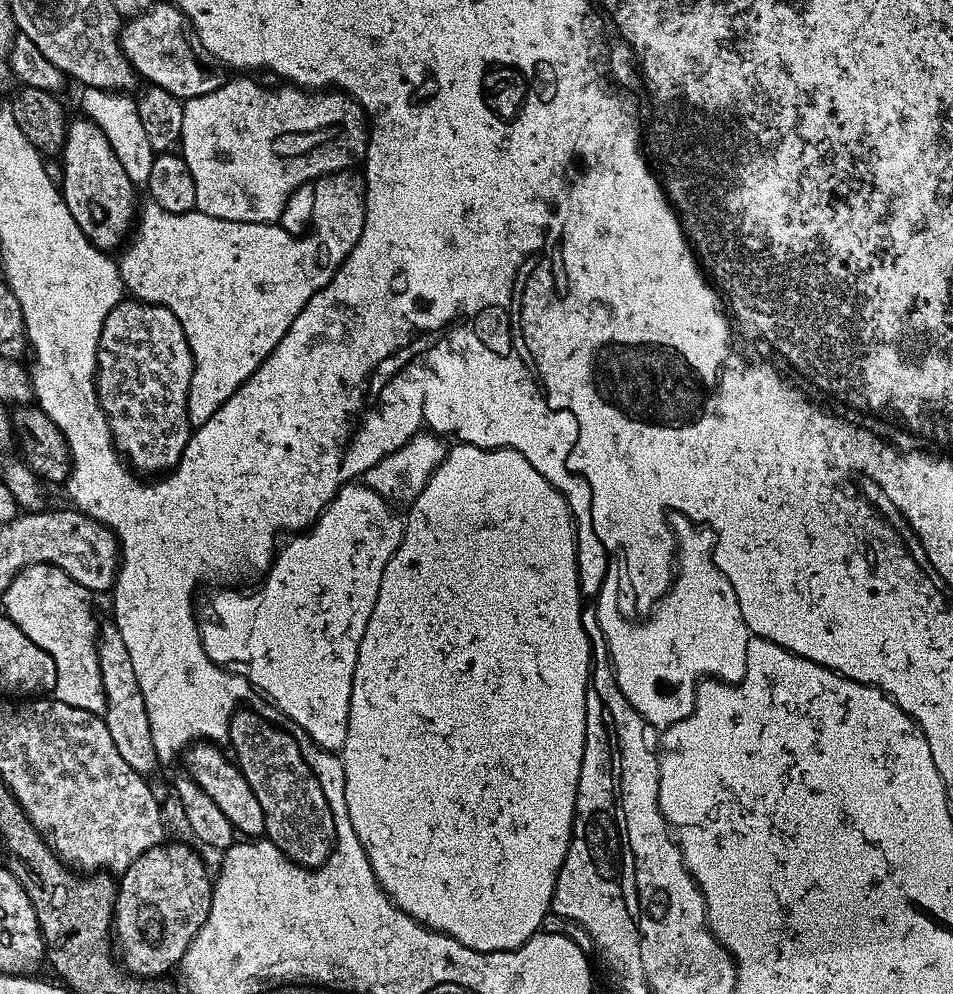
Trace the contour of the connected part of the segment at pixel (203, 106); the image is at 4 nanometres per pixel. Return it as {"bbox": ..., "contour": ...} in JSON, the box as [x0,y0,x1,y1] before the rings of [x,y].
{"bbox":[178,78,369,223],"contour":[[[252,78],[225,79],[213,93],[184,101],[178,145],[194,174],[195,211],[230,222],[277,223],[294,190],[326,176],[347,173],[368,153],[369,117],[339,90],[305,90],[295,86],[263,88]]]}

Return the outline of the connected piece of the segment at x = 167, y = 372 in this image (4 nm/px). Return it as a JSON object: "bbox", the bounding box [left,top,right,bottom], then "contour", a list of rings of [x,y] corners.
{"bbox":[96,298,192,473],"contour":[[[125,298],[106,314],[96,355],[96,396],[108,419],[117,453],[137,473],[167,473],[175,469],[186,450],[190,435],[188,390],[191,377],[192,351],[184,327],[166,306]]]}

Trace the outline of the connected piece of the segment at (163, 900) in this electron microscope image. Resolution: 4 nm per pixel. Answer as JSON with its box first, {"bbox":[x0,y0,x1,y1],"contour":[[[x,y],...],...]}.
{"bbox":[112,844,214,978],"contour":[[[159,844],[141,851],[123,869],[116,896],[112,900],[112,934],[116,946],[118,942],[123,954],[120,957],[121,965],[127,973],[141,978],[163,977],[170,968],[175,969],[179,965],[190,942],[209,917],[212,905],[214,884],[211,877],[208,878],[208,872],[199,856],[184,844],[166,845]]]}

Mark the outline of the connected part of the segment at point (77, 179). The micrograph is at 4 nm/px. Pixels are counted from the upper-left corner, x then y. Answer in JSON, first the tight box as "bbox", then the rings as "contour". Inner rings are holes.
{"bbox":[58,119,138,249],"contour":[[[79,119],[67,121],[64,146],[58,156],[58,162],[64,167],[62,195],[74,222],[78,222],[82,234],[90,238],[95,248],[119,249],[138,212],[137,189],[107,141],[106,134],[92,120]]]}

